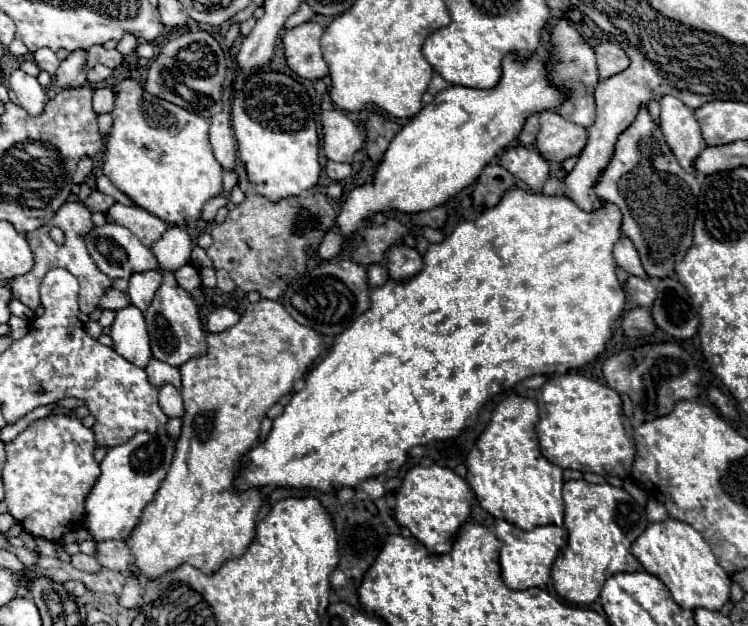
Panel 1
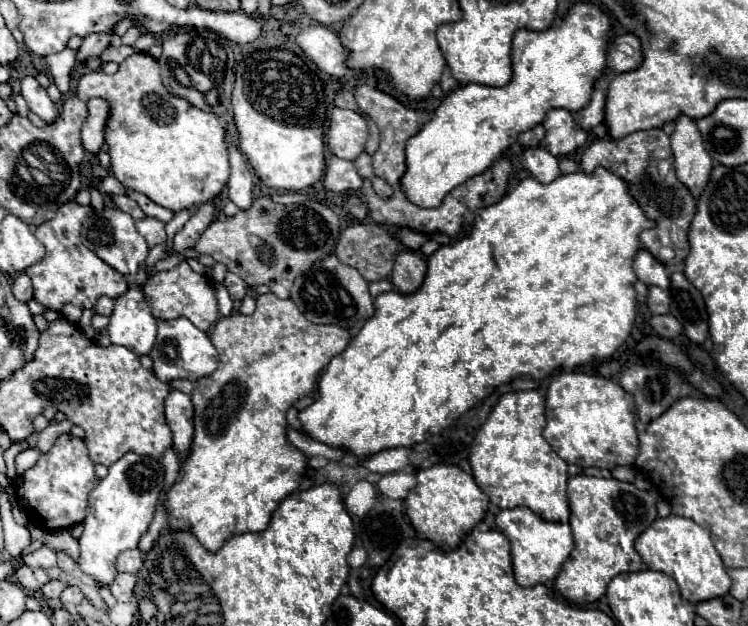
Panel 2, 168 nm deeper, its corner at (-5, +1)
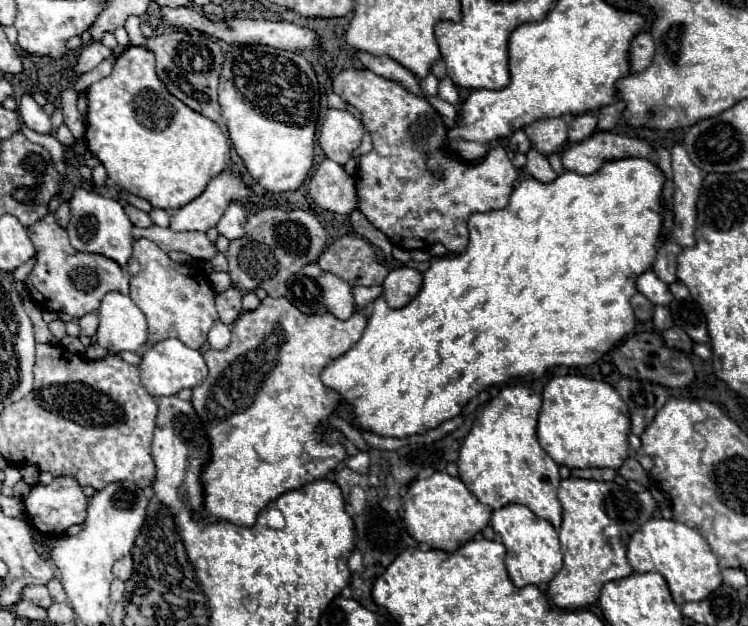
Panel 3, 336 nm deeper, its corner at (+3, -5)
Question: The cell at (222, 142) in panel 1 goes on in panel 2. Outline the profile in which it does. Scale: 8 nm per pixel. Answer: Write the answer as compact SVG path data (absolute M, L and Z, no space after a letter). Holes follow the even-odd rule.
M228 134L228 142L230 142L230 168L232 168L228 180L228 196L240 210L248 210L254 202L252 172L248 168L246 156L240 154L240 150L232 144L230 134Z

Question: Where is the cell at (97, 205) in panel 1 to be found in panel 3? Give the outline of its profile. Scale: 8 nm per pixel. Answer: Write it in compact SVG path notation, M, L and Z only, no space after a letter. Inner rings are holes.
M124 206L124 212L128 212L128 218L130 218L130 222L132 222L134 226L148 228L148 226L152 224L150 216L148 216L146 212L142 212L142 210L138 210L138 208L134 208L134 206Z

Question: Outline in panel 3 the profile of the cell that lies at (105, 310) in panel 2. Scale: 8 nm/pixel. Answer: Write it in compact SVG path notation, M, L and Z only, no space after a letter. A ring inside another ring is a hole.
M88 312L86 316L82 316L78 320L80 324L80 332L86 334L86 336L94 336L96 334L96 328L98 328L98 314L96 312Z

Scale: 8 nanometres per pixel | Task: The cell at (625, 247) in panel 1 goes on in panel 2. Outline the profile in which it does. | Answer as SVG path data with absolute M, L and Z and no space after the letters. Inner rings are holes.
M640 250L634 258L634 272L638 276L640 282L644 282L646 286L658 286L662 290L670 288L670 278L666 272L666 266L662 262L658 262L650 252Z

